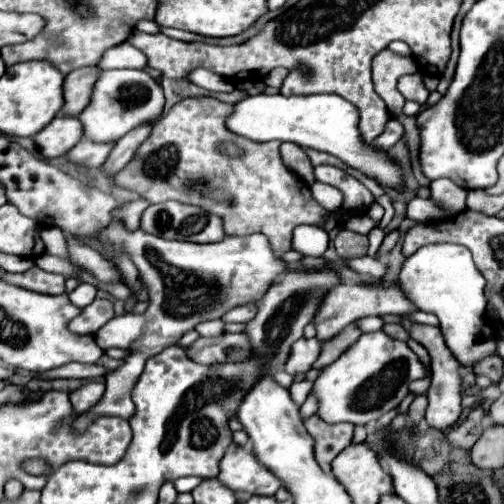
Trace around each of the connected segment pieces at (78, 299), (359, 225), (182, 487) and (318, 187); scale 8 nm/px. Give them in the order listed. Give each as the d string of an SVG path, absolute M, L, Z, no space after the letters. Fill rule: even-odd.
M80 283L72 293L68 293L68 299L76 305L76 307L86 307L96 299L96 287L88 285L88 283Z
M354 215L344 227L350 229L350 231L358 231L358 233L364 233L364 235L366 235L370 229L378 227L378 221L370 219L368 215Z
M182 477L182 479L176 479L176 491L178 493L186 493L186 491L192 491L194 487L200 485L200 479L198 477Z
M316 181L310 189L312 189L312 195L316 195L316 201L328 211L338 211L344 203L344 195L340 193L340 189L334 189L332 185Z

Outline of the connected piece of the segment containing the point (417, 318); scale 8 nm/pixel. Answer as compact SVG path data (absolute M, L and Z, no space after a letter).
M414 311L408 315L408 319L412 323L418 323L418 325L438 325L438 317L434 313L424 313L424 311Z

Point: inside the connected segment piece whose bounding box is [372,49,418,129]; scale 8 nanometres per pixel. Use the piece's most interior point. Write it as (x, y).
(387, 67)

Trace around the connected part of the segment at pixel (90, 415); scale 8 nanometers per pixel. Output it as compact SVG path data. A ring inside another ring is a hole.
M116 221L100 237L104 239L104 243L100 243L98 239L80 241L96 251L102 251L104 245L114 247L116 255L120 255L120 251L126 249L150 289L152 303L146 309L146 313L114 317L96 333L96 343L104 351L110 347L122 347L130 349L132 355L126 357L126 365L122 365L106 377L106 393L102 401L76 419L78 431L84 431L86 425L90 425L90 421L98 415L116 415L122 419L130 419L134 415L134 403L130 399L132 385L138 381L148 357L160 353L170 345L176 345L178 339L184 333L192 331L198 323L220 319L224 313L238 305L258 301L262 297L262 289L268 289L282 273L288 271L286 261L282 261L272 251L266 235L262 233L248 237L224 237L218 243L200 245L188 241L168 241L144 233L142 229L130 233L122 223Z

